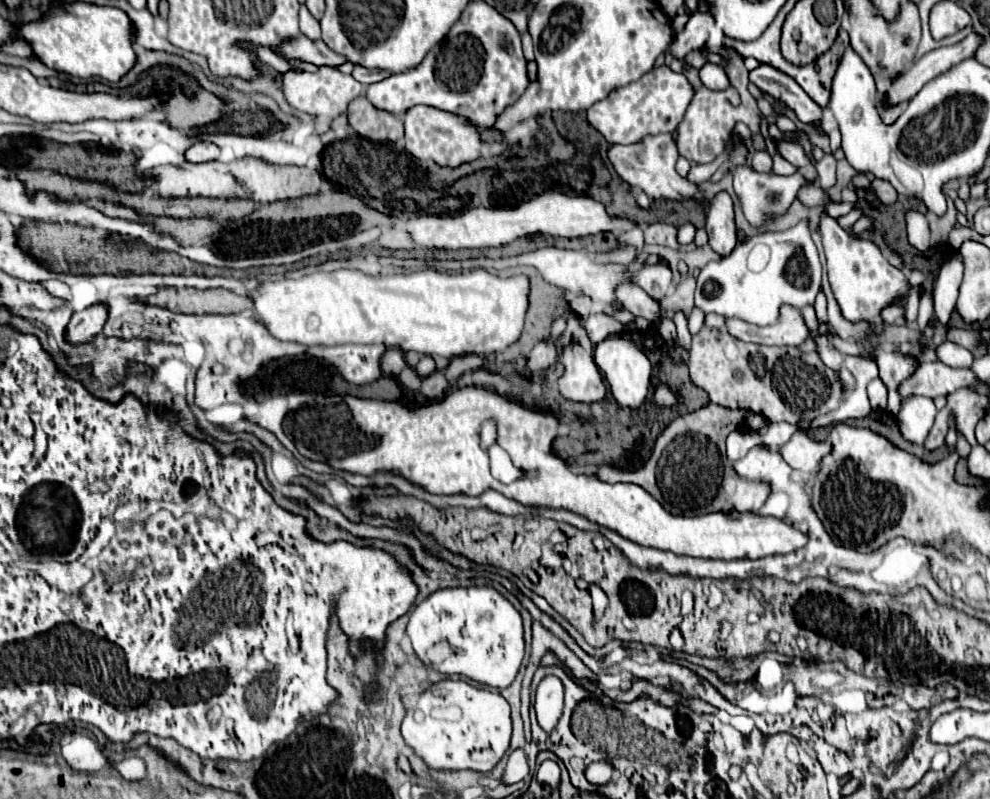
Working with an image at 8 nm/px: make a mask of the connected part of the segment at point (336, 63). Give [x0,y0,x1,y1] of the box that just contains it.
[271,35,347,67]

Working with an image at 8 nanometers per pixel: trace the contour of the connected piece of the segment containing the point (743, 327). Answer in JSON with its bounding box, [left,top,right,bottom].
[727,307,813,347]

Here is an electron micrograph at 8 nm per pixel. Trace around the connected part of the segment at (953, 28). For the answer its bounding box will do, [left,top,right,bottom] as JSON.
[931,1,971,39]

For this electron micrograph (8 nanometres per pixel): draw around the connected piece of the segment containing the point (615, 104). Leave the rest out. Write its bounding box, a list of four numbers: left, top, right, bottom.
[587,65,695,143]

